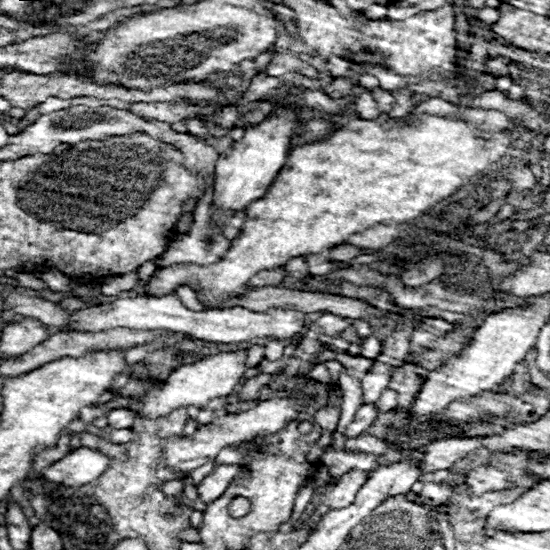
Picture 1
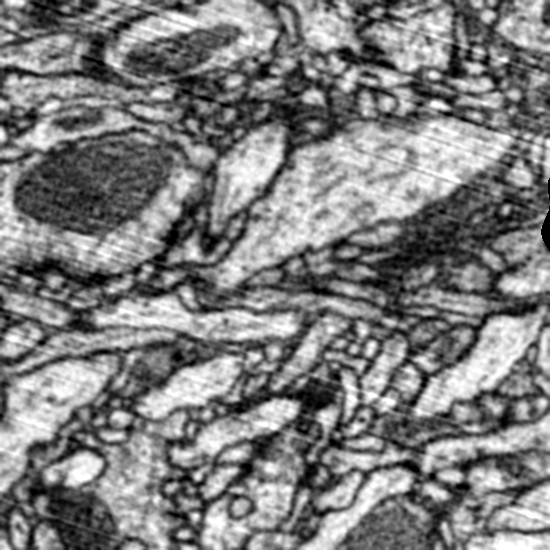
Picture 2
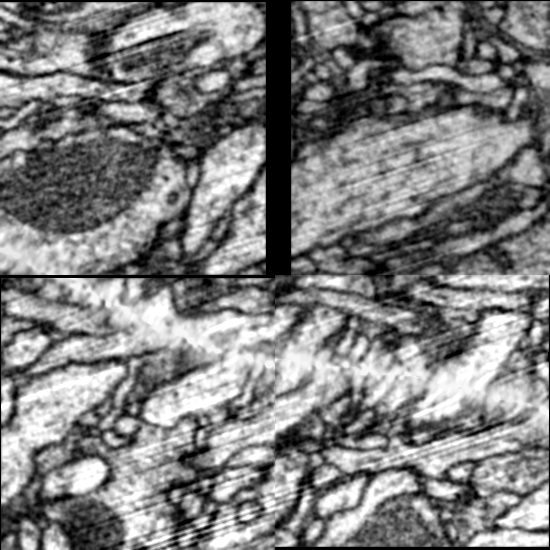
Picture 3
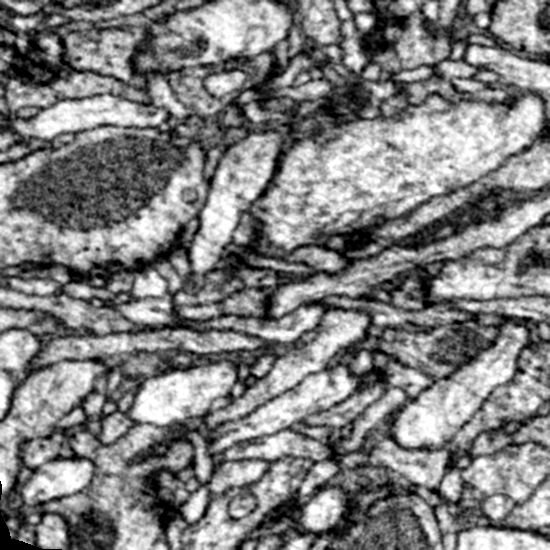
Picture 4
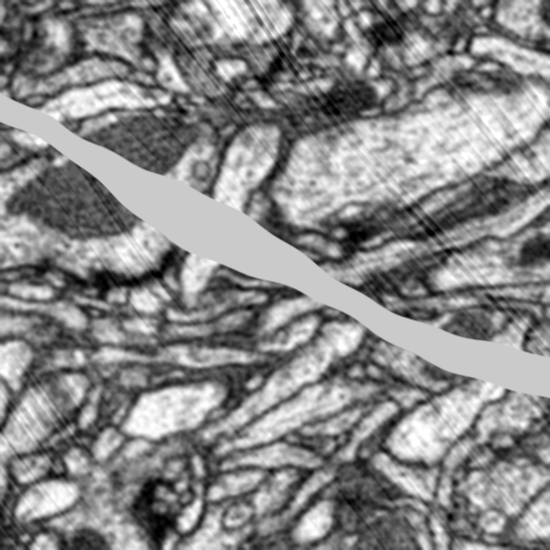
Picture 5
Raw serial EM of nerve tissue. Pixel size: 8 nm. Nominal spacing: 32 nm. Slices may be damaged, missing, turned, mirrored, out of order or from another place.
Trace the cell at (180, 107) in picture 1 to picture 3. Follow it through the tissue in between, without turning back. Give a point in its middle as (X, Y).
(129, 112)

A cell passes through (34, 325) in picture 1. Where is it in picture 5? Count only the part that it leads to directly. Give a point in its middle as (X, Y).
(11, 360)

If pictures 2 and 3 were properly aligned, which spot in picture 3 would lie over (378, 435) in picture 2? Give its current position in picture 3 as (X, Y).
(384, 434)

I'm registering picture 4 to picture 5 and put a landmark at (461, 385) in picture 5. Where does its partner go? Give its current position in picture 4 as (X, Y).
(468, 369)

